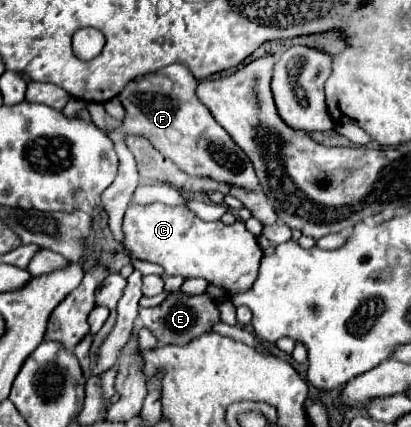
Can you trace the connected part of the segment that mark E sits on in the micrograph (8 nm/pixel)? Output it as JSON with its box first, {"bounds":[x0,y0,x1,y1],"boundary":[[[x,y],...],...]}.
{"bounds":[139,292,219,344],"boundary":[[[171,292],[169,298],[155,308],[139,308],[141,324],[159,340],[159,344],[187,344],[195,336],[211,332],[211,326],[219,322],[219,310],[215,302],[207,294],[199,296],[183,296],[179,292]]]}

